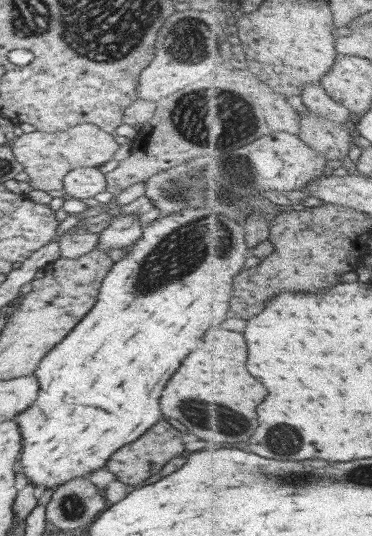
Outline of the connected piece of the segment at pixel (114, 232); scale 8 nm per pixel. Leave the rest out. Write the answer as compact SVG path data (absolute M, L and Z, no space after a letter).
M112 214L106 228L98 233L95 249L106 254L108 250L128 248L140 238L141 228L141 223L136 214Z

